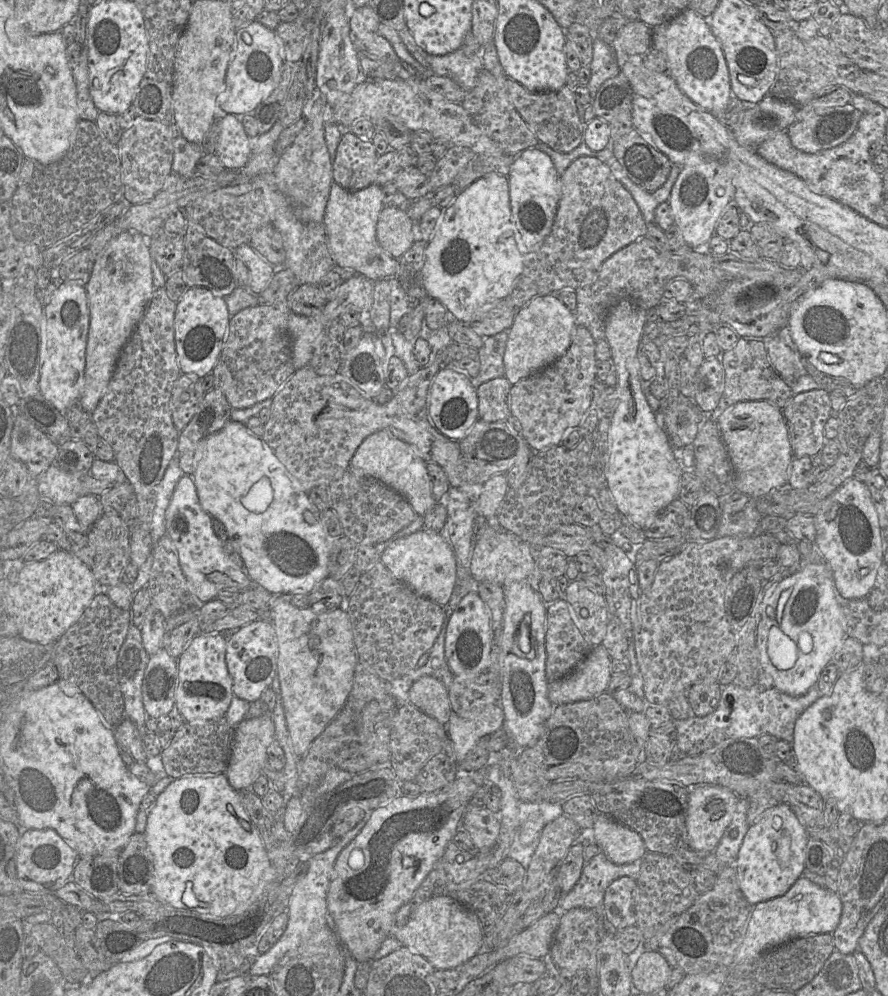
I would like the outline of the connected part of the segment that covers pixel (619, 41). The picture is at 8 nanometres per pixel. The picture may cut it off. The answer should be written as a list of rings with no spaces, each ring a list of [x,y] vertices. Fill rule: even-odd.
[[[640,20],[628,21],[614,41],[627,55],[644,56],[652,49],[652,28]]]

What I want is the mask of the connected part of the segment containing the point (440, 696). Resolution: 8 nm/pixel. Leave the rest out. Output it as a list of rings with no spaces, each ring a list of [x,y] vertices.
[[[422,676],[412,684],[409,701],[443,725],[447,724],[452,713],[448,689],[433,676]]]

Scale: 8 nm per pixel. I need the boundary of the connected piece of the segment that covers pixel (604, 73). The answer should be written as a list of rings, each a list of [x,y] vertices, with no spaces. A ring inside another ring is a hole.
[[[594,39],[593,56],[589,69],[591,77],[586,86],[592,99],[606,80],[620,73],[620,67],[612,47],[606,45],[600,39]]]

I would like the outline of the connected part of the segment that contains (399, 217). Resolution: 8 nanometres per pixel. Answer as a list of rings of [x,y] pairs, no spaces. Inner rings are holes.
[[[385,205],[376,226],[376,238],[383,250],[399,259],[415,242],[413,219],[409,211]]]

